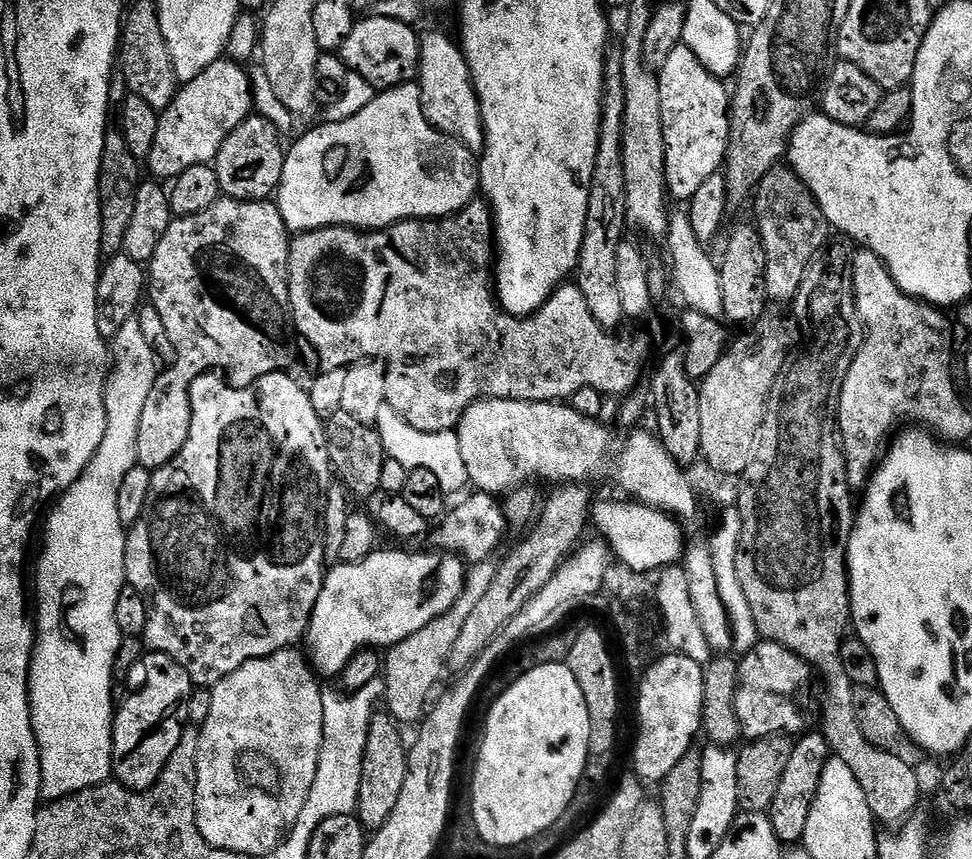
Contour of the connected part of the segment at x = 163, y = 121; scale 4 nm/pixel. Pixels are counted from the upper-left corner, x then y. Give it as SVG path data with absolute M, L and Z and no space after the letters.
M227 58L216 60L213 64L205 63L177 91L174 102L170 102L170 106L160 113L158 135L154 138L154 146L150 146L150 154L146 161L146 172L149 177L160 182L171 182L178 174L182 174L182 170L190 170L190 166L202 166L215 161L218 150L222 150L222 142L226 142L226 138L230 138L233 130L254 112L252 78L249 69L244 68L247 67L243 63Z

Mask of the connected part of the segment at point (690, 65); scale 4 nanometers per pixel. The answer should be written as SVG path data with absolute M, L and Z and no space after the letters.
M684 44L678 45L666 57L666 62L658 70L658 75L662 94L662 134L666 146L664 173L668 194L673 201L691 202L700 187L724 167L730 134L730 92L729 89L724 89L725 81L710 74L710 70L706 70L706 66L698 62L698 54L694 54L694 50L690 50Z

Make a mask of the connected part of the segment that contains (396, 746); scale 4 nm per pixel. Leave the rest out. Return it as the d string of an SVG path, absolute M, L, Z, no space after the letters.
M386 712L373 713L367 731L366 750L363 752L362 774L359 782L356 815L365 831L373 832L385 824L402 794L408 769L408 744L401 734L399 723Z

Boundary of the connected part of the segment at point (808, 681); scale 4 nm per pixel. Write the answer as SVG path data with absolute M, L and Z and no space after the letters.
M761 639L759 644L753 646L750 651L743 653L739 657L738 663L740 669L738 670L738 690L734 698L734 708L738 710L738 722L740 723L740 734L745 741L751 742L753 740L761 740L767 736L791 736L799 738L809 731L810 725L808 723L812 720L812 676L814 680L814 669L810 667L802 658L798 658L798 654L794 654L790 650L786 650L786 646L782 646L773 640Z

